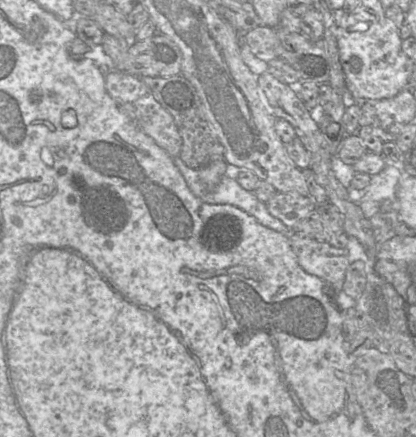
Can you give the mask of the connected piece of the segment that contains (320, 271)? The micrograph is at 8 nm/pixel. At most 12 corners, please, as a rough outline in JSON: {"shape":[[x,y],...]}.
{"shape":[[293,232],[301,268],[338,297],[351,264],[338,249]]}

